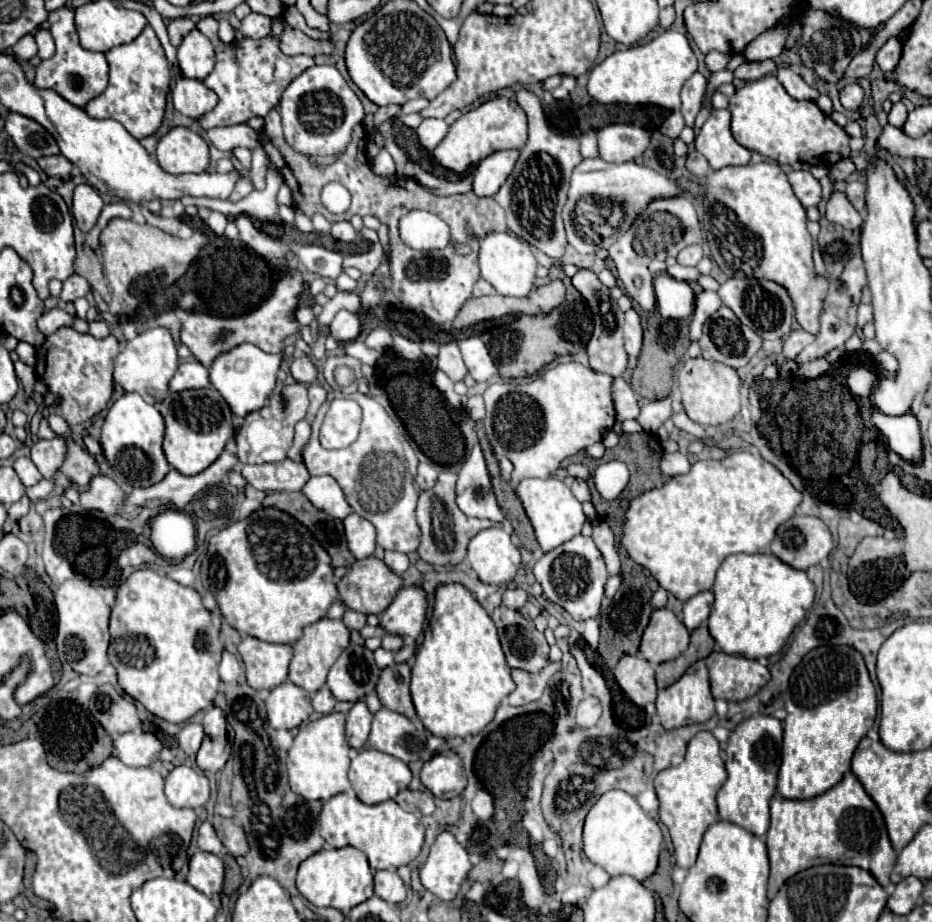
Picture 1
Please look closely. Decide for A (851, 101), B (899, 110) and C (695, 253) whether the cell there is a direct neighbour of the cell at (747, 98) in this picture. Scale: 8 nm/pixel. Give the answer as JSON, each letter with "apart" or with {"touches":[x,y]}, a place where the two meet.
{"A":"apart","B":"apart","C":"apart"}

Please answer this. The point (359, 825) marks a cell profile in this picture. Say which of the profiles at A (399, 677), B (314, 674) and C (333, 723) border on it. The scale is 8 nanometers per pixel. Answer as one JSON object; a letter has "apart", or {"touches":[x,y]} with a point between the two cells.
{"A":"apart","B":"apart","C":{"touches":[335,794]}}

